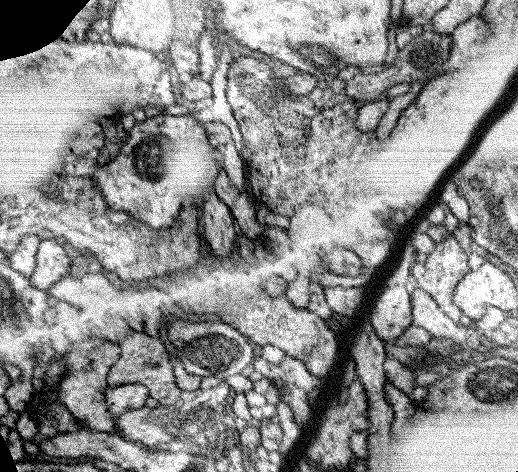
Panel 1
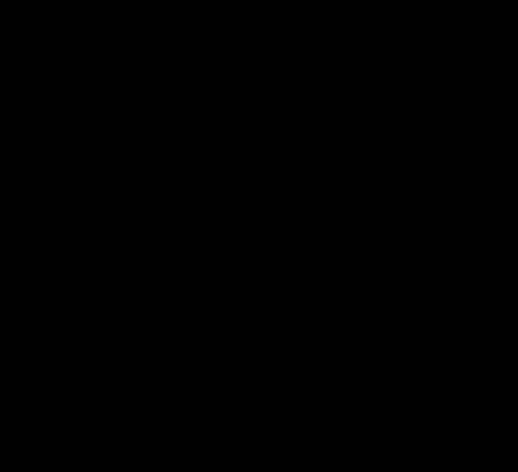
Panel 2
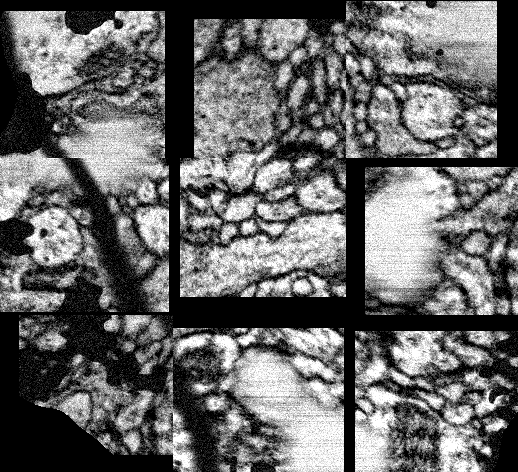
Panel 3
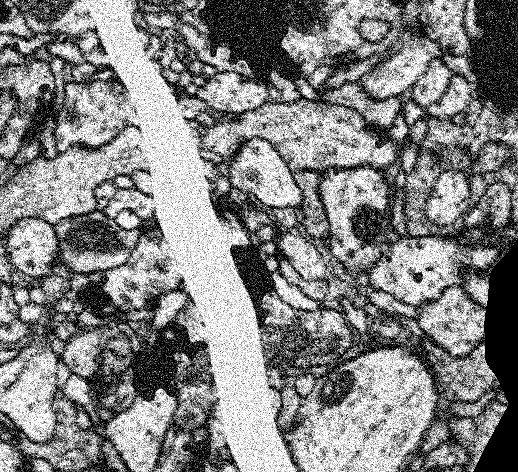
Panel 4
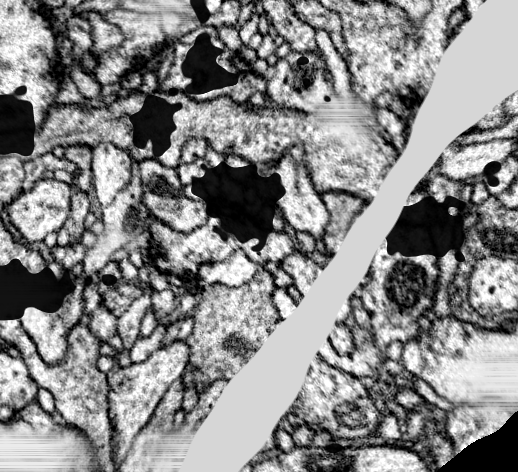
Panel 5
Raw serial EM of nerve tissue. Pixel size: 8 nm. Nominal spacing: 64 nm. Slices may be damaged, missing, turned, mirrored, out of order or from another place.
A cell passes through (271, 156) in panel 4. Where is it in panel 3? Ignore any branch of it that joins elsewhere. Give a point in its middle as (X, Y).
(161, 230)

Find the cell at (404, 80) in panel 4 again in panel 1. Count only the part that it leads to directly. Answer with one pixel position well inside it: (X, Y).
(93, 296)

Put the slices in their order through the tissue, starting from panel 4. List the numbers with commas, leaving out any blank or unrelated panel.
4, 5, 3, 1

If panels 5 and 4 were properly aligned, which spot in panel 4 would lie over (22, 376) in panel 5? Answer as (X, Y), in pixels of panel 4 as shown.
(14, 455)

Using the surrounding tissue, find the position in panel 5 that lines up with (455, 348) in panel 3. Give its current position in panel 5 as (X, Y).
(101, 26)

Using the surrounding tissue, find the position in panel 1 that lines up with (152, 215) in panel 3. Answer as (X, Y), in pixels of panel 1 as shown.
(220, 220)

